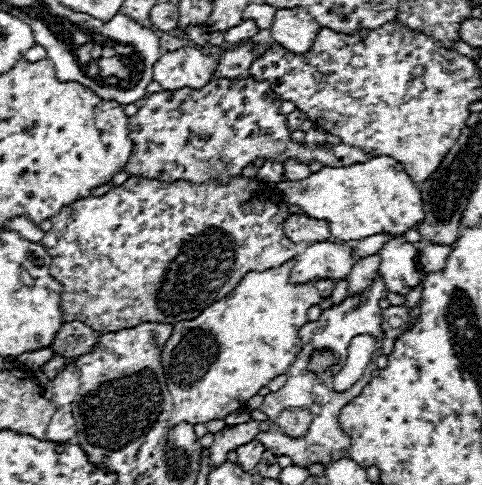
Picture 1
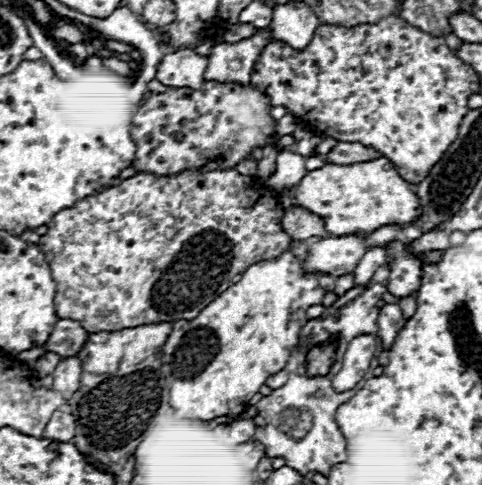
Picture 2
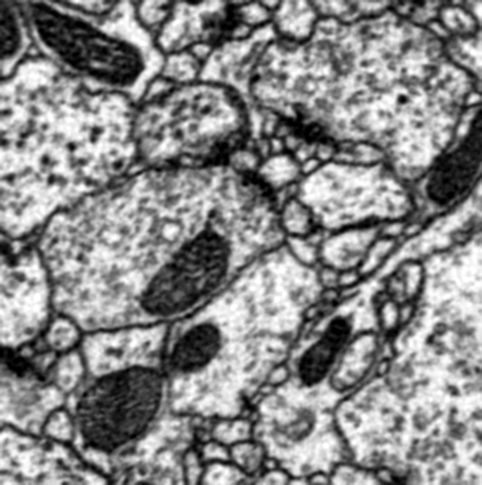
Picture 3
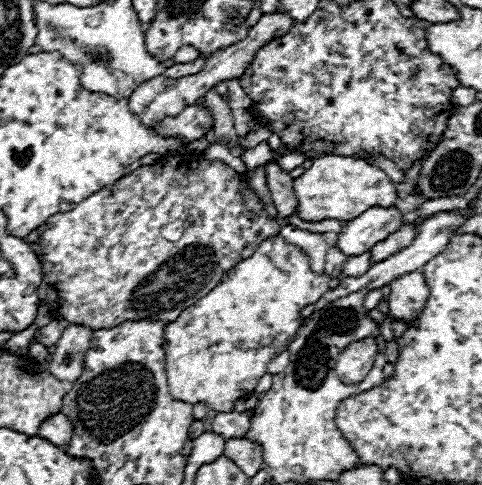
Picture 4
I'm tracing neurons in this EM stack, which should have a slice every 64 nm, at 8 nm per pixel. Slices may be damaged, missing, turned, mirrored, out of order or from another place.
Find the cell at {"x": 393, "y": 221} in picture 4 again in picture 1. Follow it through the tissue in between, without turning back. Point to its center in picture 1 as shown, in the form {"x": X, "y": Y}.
{"x": 323, "y": 260}

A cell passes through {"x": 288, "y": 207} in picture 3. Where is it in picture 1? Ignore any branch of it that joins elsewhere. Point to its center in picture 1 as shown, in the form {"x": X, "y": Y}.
{"x": 299, "y": 229}

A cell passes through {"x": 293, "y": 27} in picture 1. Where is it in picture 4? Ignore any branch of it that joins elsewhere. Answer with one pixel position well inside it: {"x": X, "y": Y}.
{"x": 297, "y": 1}

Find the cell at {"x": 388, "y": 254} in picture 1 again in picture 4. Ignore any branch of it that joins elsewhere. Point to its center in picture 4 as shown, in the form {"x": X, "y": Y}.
{"x": 407, "y": 295}

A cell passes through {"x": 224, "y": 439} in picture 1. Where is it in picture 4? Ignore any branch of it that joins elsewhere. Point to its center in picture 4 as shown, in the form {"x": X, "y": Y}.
{"x": 230, "y": 425}

